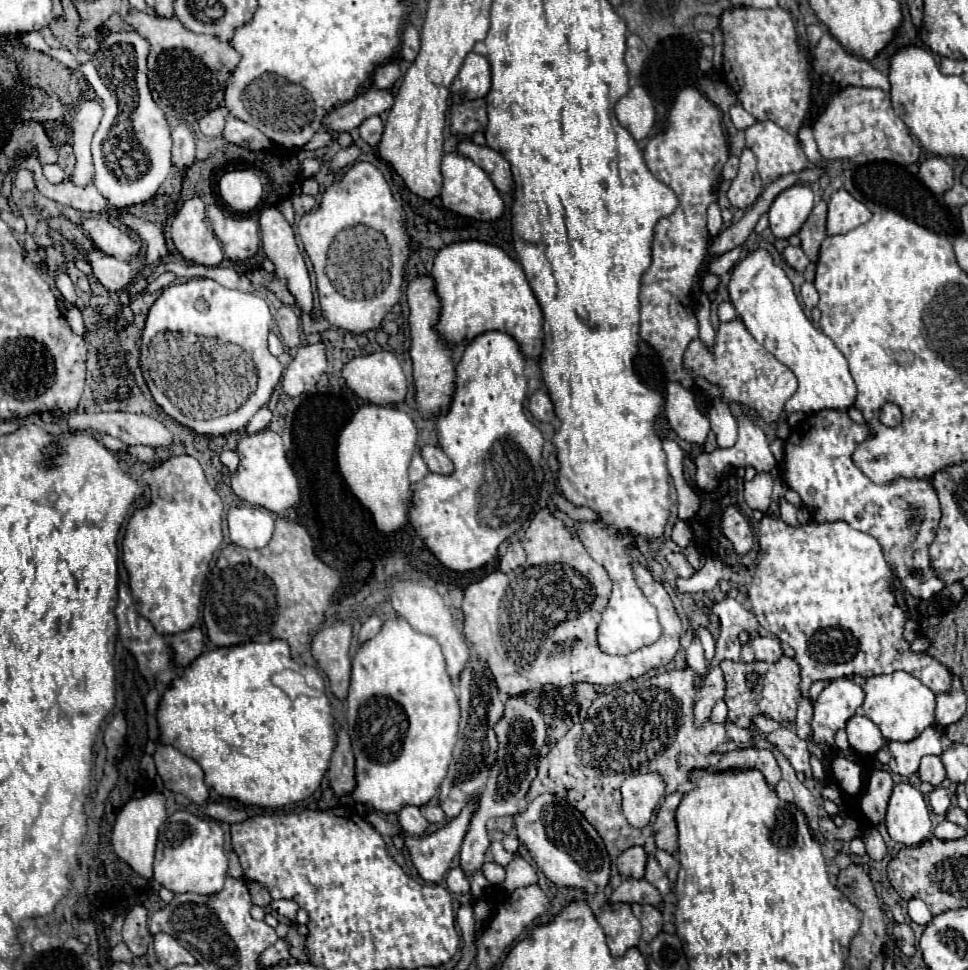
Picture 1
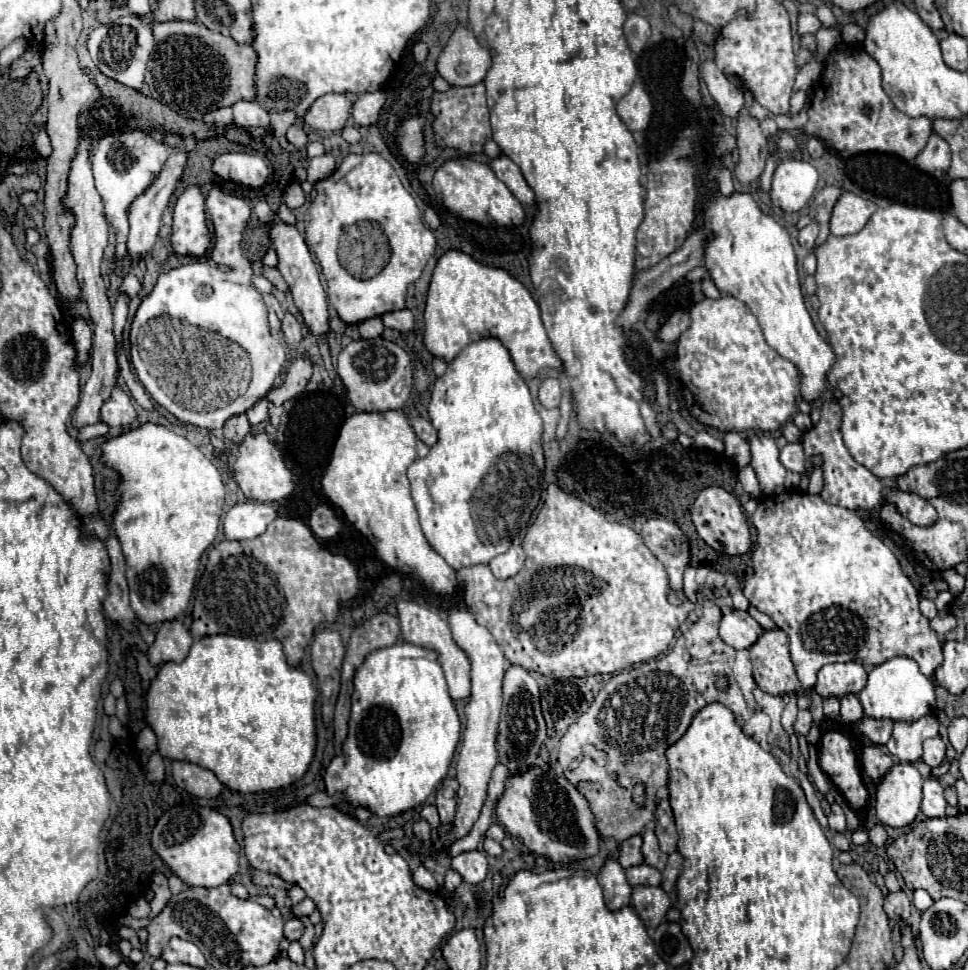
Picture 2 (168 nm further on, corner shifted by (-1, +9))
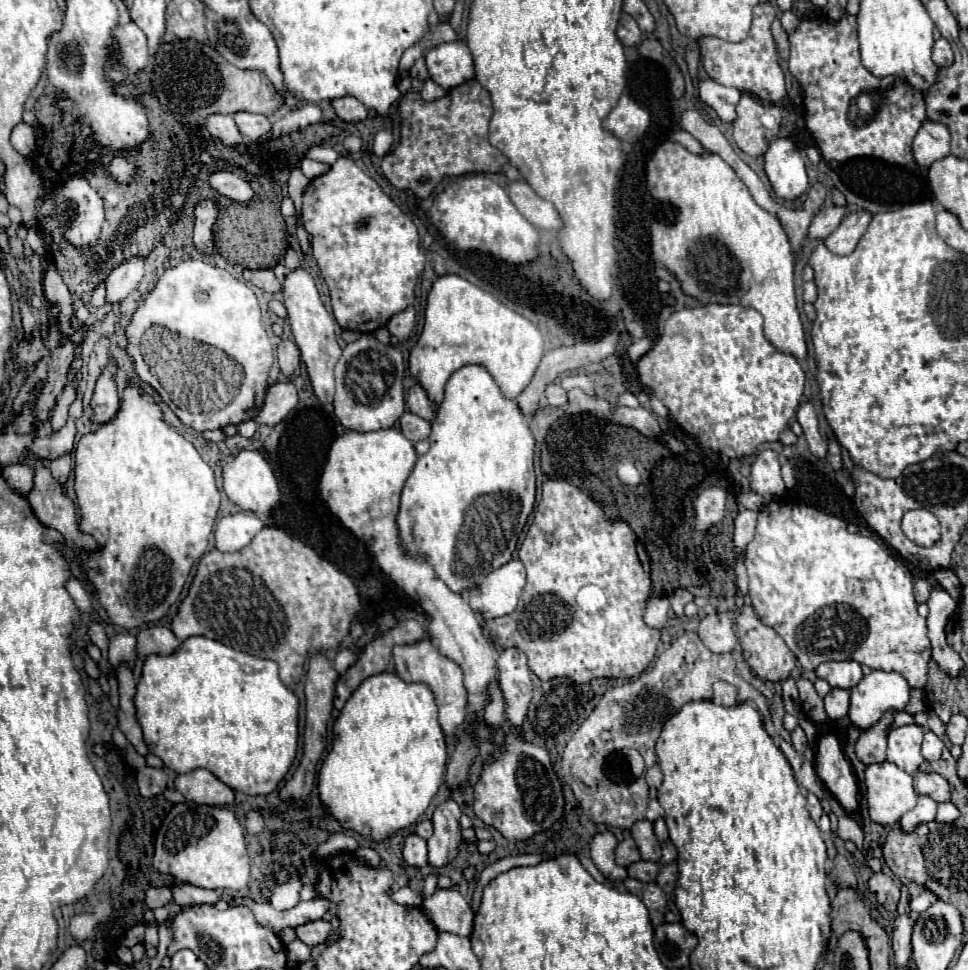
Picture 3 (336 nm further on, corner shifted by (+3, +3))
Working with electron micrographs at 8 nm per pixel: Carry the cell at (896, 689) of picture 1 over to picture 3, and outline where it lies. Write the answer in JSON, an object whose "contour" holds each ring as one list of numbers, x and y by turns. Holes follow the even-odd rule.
{"contour":[[871,671,851,689,851,705,849,705,849,721,867,729,881,719,881,715,889,709,903,711,909,701,911,689,901,675]]}

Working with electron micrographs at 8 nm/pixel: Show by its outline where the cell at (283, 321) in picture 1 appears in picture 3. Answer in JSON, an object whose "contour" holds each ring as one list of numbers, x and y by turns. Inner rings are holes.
{"contour":[[283,339,279,343,277,361,279,361,281,373,287,375,287,377,291,377,295,371,299,371,299,367,301,367,301,355,299,355,299,349,297,349,297,345,295,345,293,339]]}

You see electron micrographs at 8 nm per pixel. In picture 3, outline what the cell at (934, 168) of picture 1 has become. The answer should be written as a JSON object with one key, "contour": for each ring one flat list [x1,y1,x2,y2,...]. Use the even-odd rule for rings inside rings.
{"contour":[[925,119,921,129,913,141,913,155,921,167,929,167,931,163,949,155,951,135,945,123]]}

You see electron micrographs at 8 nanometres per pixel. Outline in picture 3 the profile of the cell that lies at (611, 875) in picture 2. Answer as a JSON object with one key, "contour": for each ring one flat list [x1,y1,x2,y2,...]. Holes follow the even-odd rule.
{"contour":[[611,831,597,833,591,839,591,859,597,865,597,869,613,883,621,883,627,879,627,869,619,867,615,863,615,847,617,847,617,837]]}

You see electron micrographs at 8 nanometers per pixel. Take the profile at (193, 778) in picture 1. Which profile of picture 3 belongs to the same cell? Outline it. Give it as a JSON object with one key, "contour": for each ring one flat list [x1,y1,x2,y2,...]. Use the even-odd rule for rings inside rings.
{"contour":[[195,769,185,775,177,775,175,789,185,795,185,799,195,801,199,805,231,805,235,799,235,791,219,781,207,769]]}

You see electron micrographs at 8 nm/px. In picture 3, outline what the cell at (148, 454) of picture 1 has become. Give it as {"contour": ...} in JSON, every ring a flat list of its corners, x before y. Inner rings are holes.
{"contour":[[61,455,59,459,51,461,49,469,51,469,51,475,59,481,59,485,65,491,65,483,67,483,67,479,71,475,71,455]]}

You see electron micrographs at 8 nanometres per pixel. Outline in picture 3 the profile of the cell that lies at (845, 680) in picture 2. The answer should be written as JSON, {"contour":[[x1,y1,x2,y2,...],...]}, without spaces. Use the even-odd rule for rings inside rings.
{"contour":[[853,659,821,663,815,669,815,673,817,673,817,677,823,677,831,687,841,687,841,689,855,687,863,677,861,665,857,661,853,661]]}

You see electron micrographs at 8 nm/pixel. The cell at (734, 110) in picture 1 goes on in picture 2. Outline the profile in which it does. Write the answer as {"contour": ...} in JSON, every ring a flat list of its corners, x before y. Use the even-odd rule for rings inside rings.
{"contour":[[713,59,703,61,701,73,703,73,707,89,709,89,711,97,715,99,719,111,725,117,735,119,739,115,739,111,743,109,743,103,745,103,743,101,743,91,727,81,727,77,717,69,717,65,715,65]]}

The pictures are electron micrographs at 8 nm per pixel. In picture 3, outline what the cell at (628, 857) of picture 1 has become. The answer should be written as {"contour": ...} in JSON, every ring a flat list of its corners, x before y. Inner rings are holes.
{"contour":[[631,837,623,839,623,841,617,845,615,855,617,855,617,863,619,863,621,867,629,867,631,863,637,863,637,861,641,859,641,853,639,853,639,849,637,849,637,845,635,845,635,841,633,841]]}

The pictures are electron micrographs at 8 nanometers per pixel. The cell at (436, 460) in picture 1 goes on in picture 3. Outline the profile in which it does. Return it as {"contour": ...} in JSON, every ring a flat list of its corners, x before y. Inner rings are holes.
{"contour":[[405,411,399,419,399,425,401,425,401,433,411,439,411,443,417,443,421,439,427,439,429,433,431,433,431,425,429,421,421,419,419,415,413,415,409,411]]}

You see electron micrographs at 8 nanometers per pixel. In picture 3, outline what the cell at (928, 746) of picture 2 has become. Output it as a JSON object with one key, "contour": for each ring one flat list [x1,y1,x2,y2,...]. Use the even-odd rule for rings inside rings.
{"contour":[[925,731,923,737,923,745,921,745,921,753,927,761,937,761,941,757,941,749,943,749,943,741,933,733,933,731]]}

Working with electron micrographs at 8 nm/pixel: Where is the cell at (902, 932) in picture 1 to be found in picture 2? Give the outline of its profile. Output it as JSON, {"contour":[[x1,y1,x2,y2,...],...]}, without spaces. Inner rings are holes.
{"contour":[[903,891,899,893,889,893,885,899,885,913,889,919,895,921,907,921,911,915,911,901]]}

